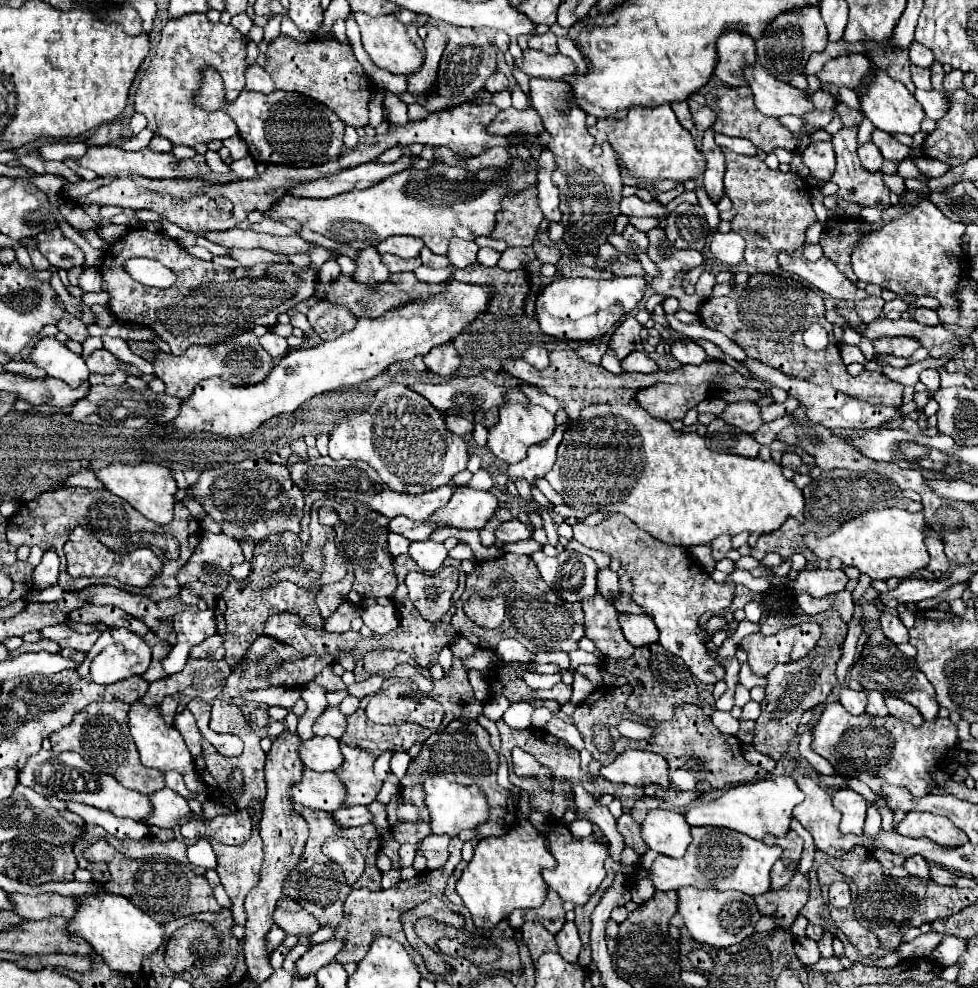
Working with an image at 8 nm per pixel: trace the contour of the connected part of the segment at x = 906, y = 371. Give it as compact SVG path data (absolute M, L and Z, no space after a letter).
M876 358L876 362L878 362L878 366L882 368L882 374L888 378L888 380L892 380L892 382L898 382L898 384L902 384L902 386L914 386L916 384L916 378L920 376L920 372L922 370L926 370L926 368L942 368L946 362L948 362L948 358L940 358L940 360L934 360L934 358L926 358L926 360L922 360L922 362L916 362L916 364L912 364L912 366L906 366L906 368L892 368L890 364L886 364L882 358Z

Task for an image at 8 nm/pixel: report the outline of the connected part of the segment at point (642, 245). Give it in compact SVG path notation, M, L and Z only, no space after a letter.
M628 224L628 226L626 226L626 230L622 232L622 236L624 236L628 242L636 244L642 252L646 252L646 250L648 250L648 236L646 236L646 232L636 230L632 224Z

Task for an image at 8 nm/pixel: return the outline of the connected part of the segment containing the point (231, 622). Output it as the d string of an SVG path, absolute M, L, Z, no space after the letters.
M232 580L230 586L218 596L216 600L216 624L218 624L218 634L224 638L224 648L226 648L226 662L230 666L238 664L246 652L248 646L258 638L264 636L264 622L282 612L292 612L302 618L302 622L314 630L324 628L324 618L320 616L320 610L316 606L314 594L298 588L292 582L278 582L268 588L252 588L248 584L242 584L240 580Z

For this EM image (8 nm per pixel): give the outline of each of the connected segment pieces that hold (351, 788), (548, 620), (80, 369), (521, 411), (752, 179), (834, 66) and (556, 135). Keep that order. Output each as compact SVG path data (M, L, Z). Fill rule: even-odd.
M342 744L340 748L344 754L344 764L336 770L336 774L346 788L344 806L374 802L382 782L378 782L372 772L374 766L372 756L360 748L350 748L346 744Z
M502 554L498 560L492 562L478 562L476 570L472 576L474 582L488 582L490 588L486 588L486 594L498 594L498 588L502 586L502 576L508 576L506 582L512 582L512 598L508 598L508 614L504 616L502 626L492 628L492 630L480 630L480 626L476 626L462 610L464 602L466 602L466 590L464 596L460 598L458 606L456 606L456 614L452 616L450 624L452 628L468 638L474 646L484 648L484 650L494 650L496 644L502 638L516 638L518 642L522 642L530 652L552 652L552 650L562 650L562 652L572 652L578 648L578 640L584 636L584 614L582 614L582 606L570 604L570 602L562 602L552 590L550 586L546 586L546 582L540 578L540 572L536 568L536 564L532 562L530 556L516 556L516 554Z
M42 338L36 344L36 348L30 352L30 356L32 356L32 362L44 368L50 378L64 380L72 388L80 386L90 376L82 356L70 352L56 338Z
M508 402L508 404L504 404L500 408L500 420L498 420L498 424L488 430L488 442L486 442L486 446L490 448L492 456L498 462L510 466L510 464L520 462L522 458L526 458L528 448L532 444L540 444L540 442L548 440L554 434L554 430L556 430L554 416L548 410L544 410L542 406L530 404L528 408L524 408L518 402Z
M722 148L726 156L726 174L724 174L724 194L732 200L736 210L732 218L732 230L738 234L746 232L770 232L770 242L748 242L744 262L756 272L778 272L778 254L794 254L804 244L818 244L822 234L822 224L816 222L816 214L810 204L810 186L806 180L792 172L770 170L758 156L742 156L728 148ZM812 226L812 228L810 228ZM808 230L808 232L806 232Z
M852 54L852 56L832 58L822 68L818 78L822 82L822 90L838 94L840 86L856 88L868 70L870 70L870 60L862 54Z
M530 78L530 96L536 112L542 118L546 132L552 136L548 148L554 154L556 170L552 172L552 182L560 190L560 212L562 226L566 234L562 242L568 242L576 254L598 254L598 246L606 244L606 238L614 234L616 216L620 216L620 198L622 198L622 178L620 162L612 146L602 144L602 154L592 154L596 140L586 130L586 114L580 108L572 108L570 114L558 112L558 104L572 100L572 90L564 80L546 80ZM588 170L588 172L578 172Z

